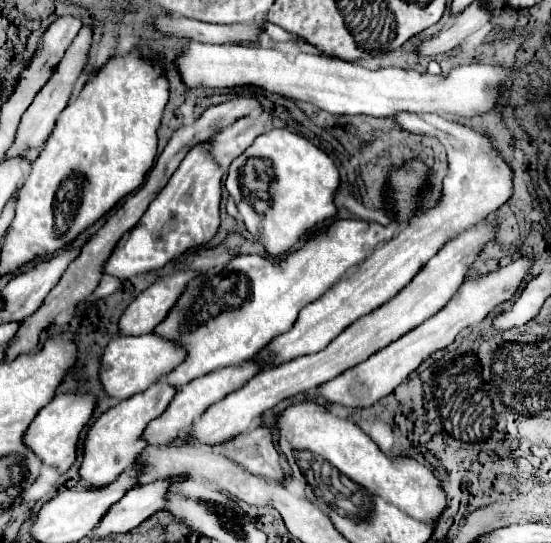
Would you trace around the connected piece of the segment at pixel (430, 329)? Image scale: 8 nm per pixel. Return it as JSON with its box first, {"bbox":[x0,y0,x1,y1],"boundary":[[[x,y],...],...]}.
{"bbox":[316,257,534,409],"boundary":[[[520,257],[516,261],[512,261],[510,265],[488,273],[480,283],[476,285],[462,285],[458,297],[454,297],[440,313],[436,313],[432,319],[428,319],[426,323],[422,323],[420,327],[412,329],[410,333],[402,335],[398,341],[390,343],[388,347],[376,351],[374,355],[370,355],[366,361],[346,369],[344,373],[340,373],[336,379],[330,379],[322,385],[318,385],[316,389],[316,397],[322,397],[328,403],[340,403],[344,407],[354,407],[354,409],[362,409],[362,407],[370,407],[376,401],[380,401],[382,397],[390,395],[428,355],[432,355],[438,349],[444,349],[448,343],[454,341],[454,337],[470,325],[476,325],[480,321],[484,321],[488,317],[488,313],[502,305],[504,301],[510,301],[520,283],[526,279],[530,267],[532,267],[534,259],[530,257]]]}

